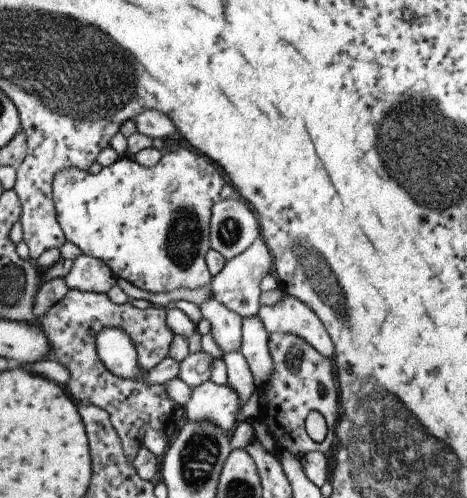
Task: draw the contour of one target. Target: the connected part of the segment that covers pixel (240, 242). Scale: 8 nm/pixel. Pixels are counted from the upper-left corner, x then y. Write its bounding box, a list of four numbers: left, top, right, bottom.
[209,200,261,262]

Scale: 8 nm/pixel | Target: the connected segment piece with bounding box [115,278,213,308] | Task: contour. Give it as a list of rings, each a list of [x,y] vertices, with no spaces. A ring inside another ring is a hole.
[[[117,278],[115,284],[123,290],[123,294],[129,300],[147,300],[155,308],[165,308],[167,302],[179,302],[179,300],[187,300],[195,306],[201,306],[203,302],[207,302],[213,296],[211,284],[205,284],[199,290],[175,290],[175,292],[167,292],[167,294],[153,294],[153,292],[141,290],[141,288],[133,286],[131,282],[127,282],[125,278]]]

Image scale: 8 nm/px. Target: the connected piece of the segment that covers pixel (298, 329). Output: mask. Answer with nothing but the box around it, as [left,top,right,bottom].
[255,296,333,360]

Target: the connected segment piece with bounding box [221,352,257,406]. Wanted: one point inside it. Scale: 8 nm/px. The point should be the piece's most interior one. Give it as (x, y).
(239, 378)

